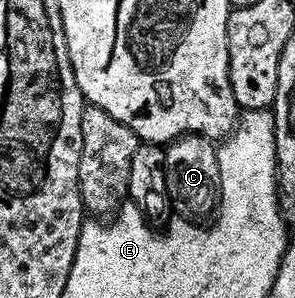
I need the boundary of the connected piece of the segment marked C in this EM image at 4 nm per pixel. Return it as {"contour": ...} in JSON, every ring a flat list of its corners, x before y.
{"contour":[[184,133,169,142,165,150,164,167,173,212,183,221,209,222,215,216,220,200,220,167,215,142,199,133]]}

